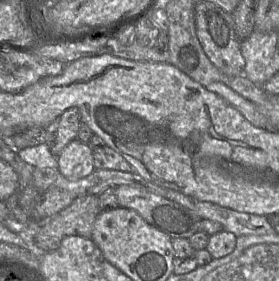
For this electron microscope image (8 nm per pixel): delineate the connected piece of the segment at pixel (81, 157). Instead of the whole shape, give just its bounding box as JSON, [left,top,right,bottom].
[57,138,95,181]

